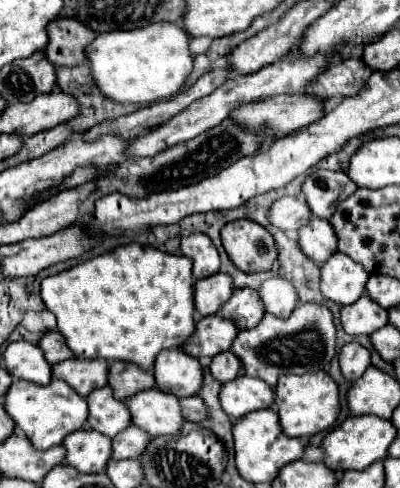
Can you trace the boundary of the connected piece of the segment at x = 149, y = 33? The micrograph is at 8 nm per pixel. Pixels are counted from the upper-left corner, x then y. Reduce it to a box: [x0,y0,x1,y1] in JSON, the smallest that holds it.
[85,23,193,103]

